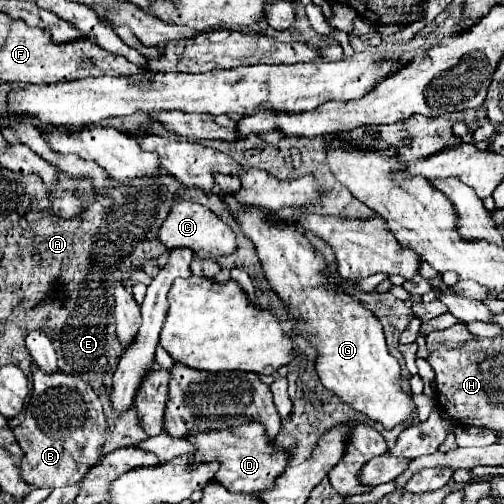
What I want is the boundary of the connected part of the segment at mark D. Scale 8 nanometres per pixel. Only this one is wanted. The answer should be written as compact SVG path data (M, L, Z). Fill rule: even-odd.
M247 422L237 428L225 430L191 430L185 440L195 446L195 454L191 454L195 462L219 462L215 482L219 482L231 492L253 494L259 490L267 490L287 466L287 454L277 452L273 444L267 442L265 430L263 426L259 426L259 422Z

